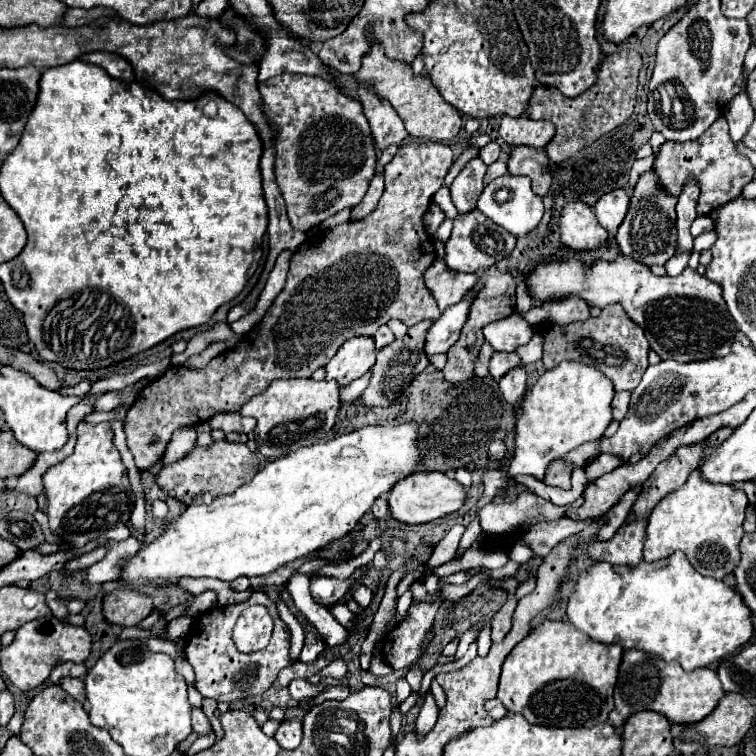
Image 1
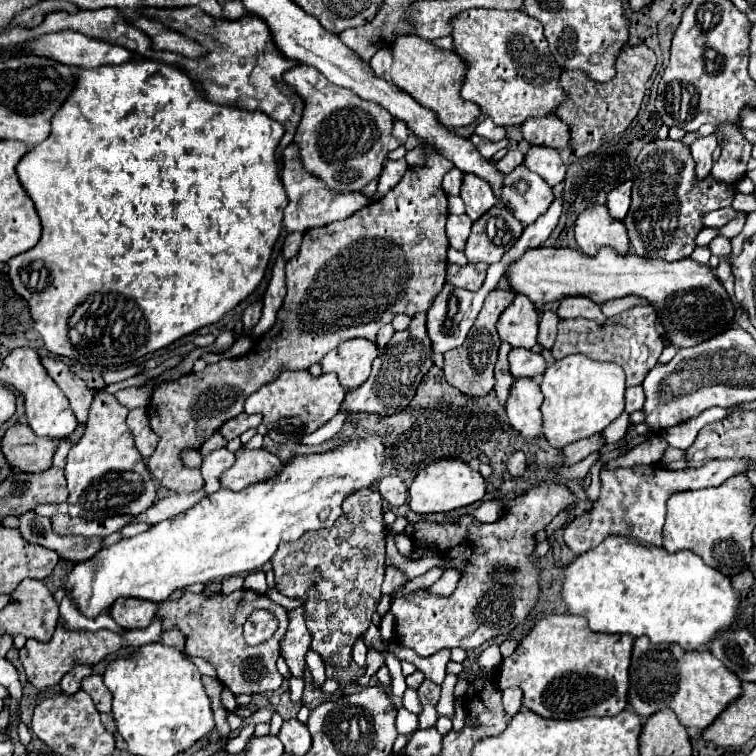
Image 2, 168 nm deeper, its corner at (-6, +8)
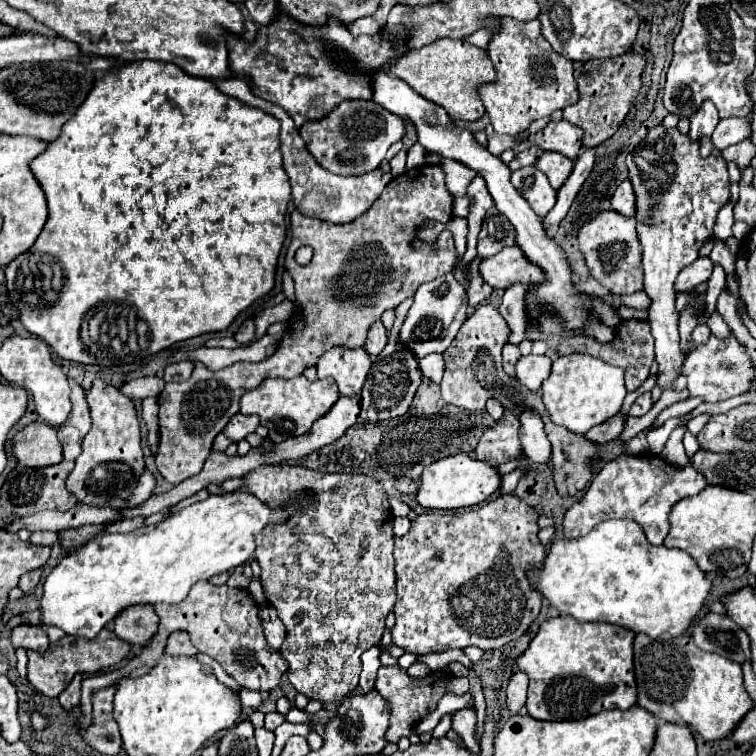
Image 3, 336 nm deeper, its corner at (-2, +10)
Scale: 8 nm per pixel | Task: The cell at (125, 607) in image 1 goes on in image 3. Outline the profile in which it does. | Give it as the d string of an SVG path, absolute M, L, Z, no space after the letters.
M128 606L114 618L114 634L130 644L144 646L158 630L154 606Z

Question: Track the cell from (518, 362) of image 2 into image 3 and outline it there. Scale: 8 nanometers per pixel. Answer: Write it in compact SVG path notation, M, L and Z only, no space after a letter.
M520 356L520 360L516 362L516 378L522 386L526 386L528 390L536 392L540 390L542 380L550 374L550 358L548 356Z

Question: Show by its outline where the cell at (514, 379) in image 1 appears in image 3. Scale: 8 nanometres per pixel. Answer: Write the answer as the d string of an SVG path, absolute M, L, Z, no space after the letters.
M524 410L518 414L520 420L520 442L524 454L534 464L544 464L550 460L550 442L544 432L544 422L540 414L534 414L534 410Z

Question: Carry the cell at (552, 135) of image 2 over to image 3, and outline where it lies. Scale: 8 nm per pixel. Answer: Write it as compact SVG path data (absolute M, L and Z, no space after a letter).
M566 120L548 122L542 130L538 130L532 136L532 140L542 150L560 152L560 154L576 160L578 152L582 148L582 130L578 126L572 126Z

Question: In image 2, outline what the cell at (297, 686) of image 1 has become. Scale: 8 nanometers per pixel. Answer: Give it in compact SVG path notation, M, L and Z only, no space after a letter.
M302 606L288 612L288 630L280 642L282 658L290 672L302 678L306 668L305 655L310 647L310 634L306 632L306 620L302 620Z

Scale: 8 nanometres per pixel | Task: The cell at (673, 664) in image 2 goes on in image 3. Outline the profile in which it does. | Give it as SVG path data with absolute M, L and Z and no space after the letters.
M636 634L634 668L638 684L636 704L664 722L692 726L706 740L726 738L752 708L752 700L742 684L740 664L700 650L688 634L678 638L660 636L658 640Z

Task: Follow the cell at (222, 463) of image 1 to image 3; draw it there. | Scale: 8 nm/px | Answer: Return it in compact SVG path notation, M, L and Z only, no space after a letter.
M266 464L242 476L242 488L250 490L262 502L280 506L292 492L314 490L318 508L314 512L294 514L282 526L266 526L258 536L256 560L262 568L262 588L270 606L276 608L280 620L286 624L288 636L280 654L290 662L288 678L292 686L308 698L322 702L340 702L358 686L360 654L376 646L384 632L384 620L394 608L394 536L388 496L382 484L364 474L320 474L304 466Z

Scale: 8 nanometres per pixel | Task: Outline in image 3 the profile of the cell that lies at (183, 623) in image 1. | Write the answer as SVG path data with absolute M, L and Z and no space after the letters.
M172 632L166 644L166 654L170 656L194 656L196 648L190 642L190 636L186 632Z

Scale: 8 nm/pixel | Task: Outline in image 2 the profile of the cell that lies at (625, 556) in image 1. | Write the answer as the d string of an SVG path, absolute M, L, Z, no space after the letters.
M710 460L700 468L666 470L658 466L632 466L632 468L602 468L600 496L588 512L570 520L564 528L564 542L576 554L598 546L608 534L632 536L654 546L662 546L662 526L666 516L666 500L684 490L700 490L720 486L734 474L746 470L746 460Z

